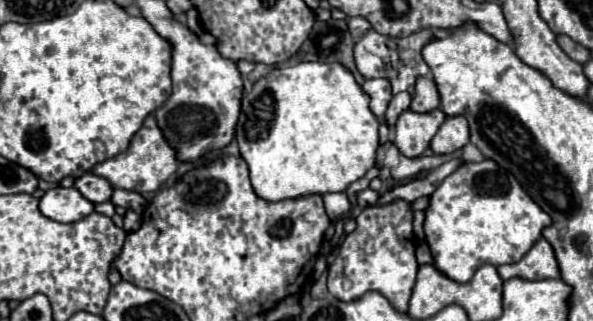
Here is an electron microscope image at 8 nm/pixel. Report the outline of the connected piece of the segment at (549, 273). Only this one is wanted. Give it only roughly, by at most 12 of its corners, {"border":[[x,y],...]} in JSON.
{"border":[[540,237],[518,261],[500,265],[502,279],[558,279],[552,245]]}

